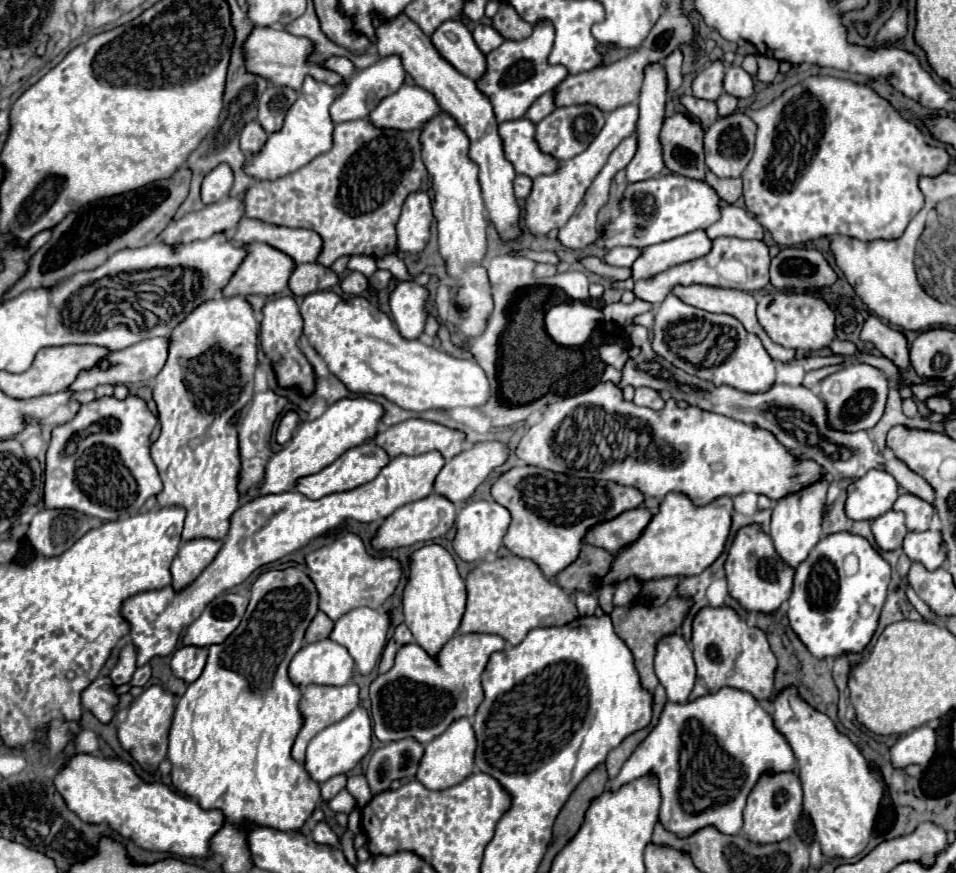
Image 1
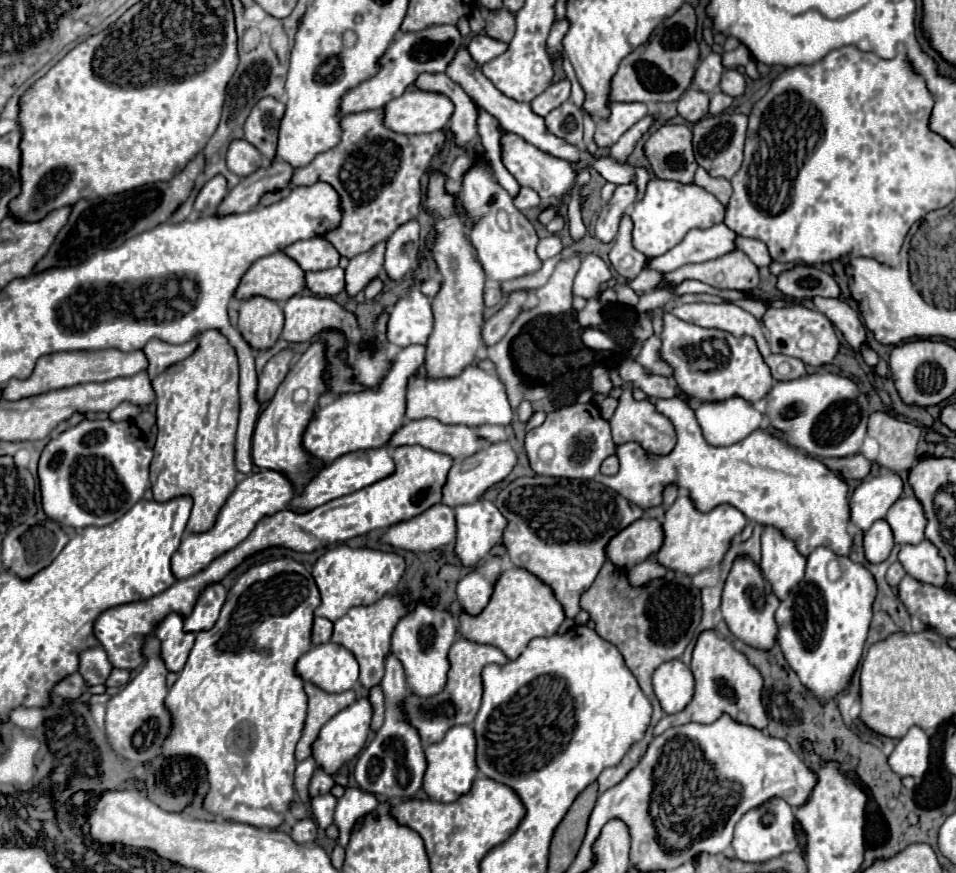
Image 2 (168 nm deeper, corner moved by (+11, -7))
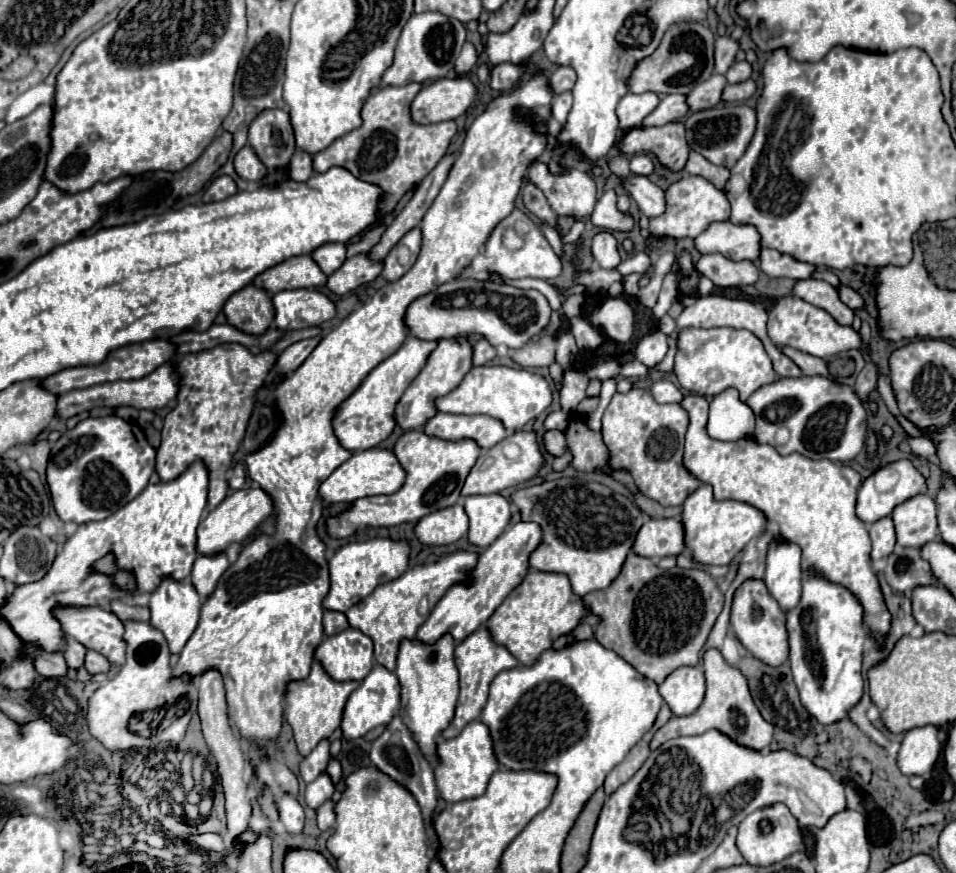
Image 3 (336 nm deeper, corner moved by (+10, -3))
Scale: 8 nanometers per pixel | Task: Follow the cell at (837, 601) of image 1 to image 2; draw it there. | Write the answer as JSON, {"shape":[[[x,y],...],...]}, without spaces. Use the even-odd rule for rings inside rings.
{"shape":[[[828,547],[814,549],[808,557],[802,583],[792,589],[788,599],[784,599],[776,611],[780,649],[790,669],[796,671],[800,683],[820,703],[836,699],[848,689],[864,651],[872,621],[872,603],[876,597],[876,583],[870,571],[844,557],[840,559],[844,561],[842,575],[838,583],[832,583],[826,575],[826,565],[832,559],[840,557]]]}

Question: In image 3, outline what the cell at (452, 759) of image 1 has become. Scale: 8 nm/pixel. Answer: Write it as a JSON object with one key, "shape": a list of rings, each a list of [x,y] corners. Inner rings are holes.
{"shape":[[[471,721],[457,737],[443,739],[437,743],[437,763],[435,763],[435,783],[439,795],[447,803],[473,799],[485,793],[489,777],[499,769],[495,755],[491,751],[491,737],[481,721]]]}

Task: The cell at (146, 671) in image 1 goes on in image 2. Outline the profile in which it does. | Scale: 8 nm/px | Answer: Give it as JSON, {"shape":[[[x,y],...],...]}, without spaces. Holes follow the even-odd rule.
{"shape":[[[112,669],[108,679],[106,679],[106,687],[122,687],[130,681],[130,673],[122,671],[122,669]]]}

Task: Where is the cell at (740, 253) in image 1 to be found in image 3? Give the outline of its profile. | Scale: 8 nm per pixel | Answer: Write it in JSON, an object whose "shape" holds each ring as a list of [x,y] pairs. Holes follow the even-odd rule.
{"shape":[[[719,253],[703,255],[695,269],[709,277],[717,287],[739,287],[739,285],[753,285],[757,281],[759,269],[753,261],[731,261]]]}

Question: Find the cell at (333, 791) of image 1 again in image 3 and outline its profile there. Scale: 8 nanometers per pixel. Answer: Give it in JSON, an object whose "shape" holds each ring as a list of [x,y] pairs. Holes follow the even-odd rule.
{"shape":[[[321,741],[303,761],[301,761],[301,777],[305,783],[315,781],[321,773],[325,773],[329,763],[329,741]]]}

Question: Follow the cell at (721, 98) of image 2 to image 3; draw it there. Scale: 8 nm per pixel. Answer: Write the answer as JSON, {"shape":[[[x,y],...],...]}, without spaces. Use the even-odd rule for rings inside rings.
{"shape":[[[747,79],[743,83],[737,83],[737,85],[727,85],[723,89],[721,101],[745,101],[755,93],[755,89],[757,89],[757,85],[751,79]]]}

